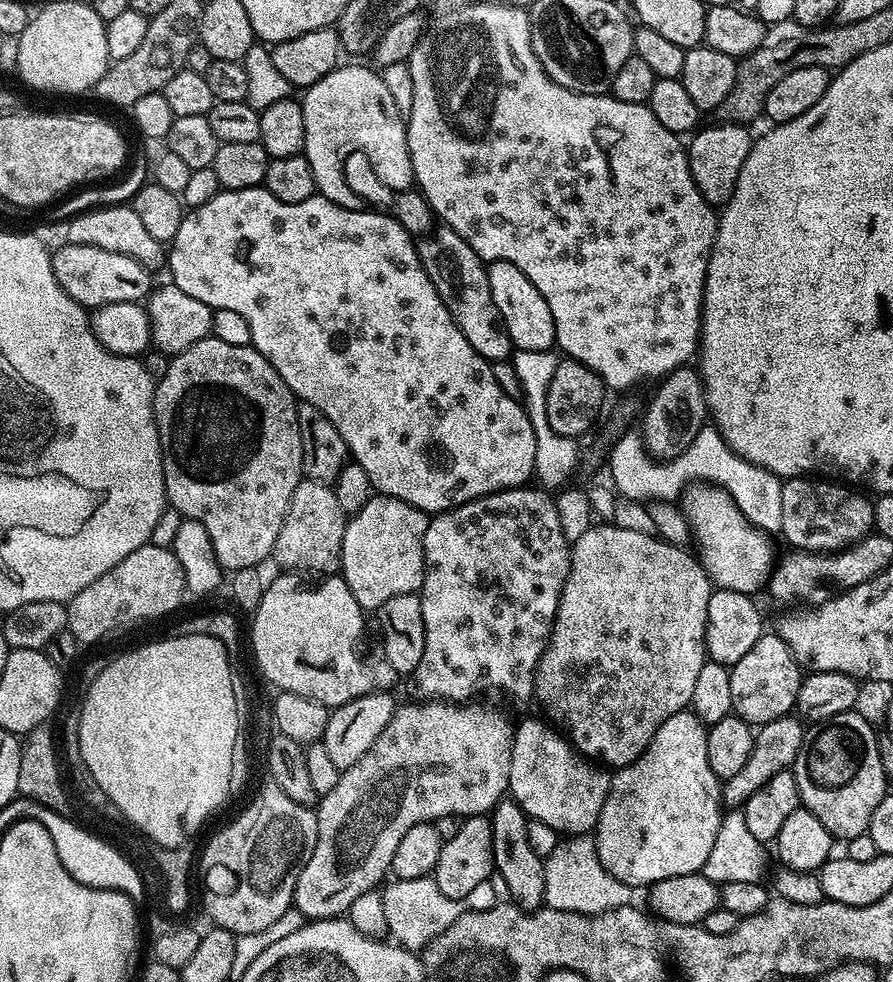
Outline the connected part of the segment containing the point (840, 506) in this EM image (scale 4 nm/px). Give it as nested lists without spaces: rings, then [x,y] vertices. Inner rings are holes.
[[[794,476],[785,479],[780,489],[782,490],[782,526],[779,535],[785,536],[792,543],[793,549],[821,554],[840,553],[854,544],[859,544],[873,531],[873,501],[867,500],[863,496],[865,495],[863,491],[847,483],[833,482],[828,478]]]

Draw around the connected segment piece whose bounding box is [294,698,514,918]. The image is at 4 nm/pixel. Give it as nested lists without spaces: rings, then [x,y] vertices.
[[[432,698],[429,704],[403,704],[396,708],[378,740],[354,766],[343,769],[338,786],[319,797],[315,809],[318,838],[310,862],[296,883],[294,906],[306,918],[340,918],[362,894],[379,889],[392,870],[394,850],[410,826],[430,824],[443,816],[482,816],[505,799],[510,782],[513,721],[480,704]]]

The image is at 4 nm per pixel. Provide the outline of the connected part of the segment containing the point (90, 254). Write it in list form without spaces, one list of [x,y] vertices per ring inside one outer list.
[[[61,243],[57,252],[51,253],[53,276],[62,290],[85,310],[101,308],[110,302],[143,301],[153,287],[153,273],[143,268],[126,254],[114,254],[114,250],[98,250],[98,246]]]

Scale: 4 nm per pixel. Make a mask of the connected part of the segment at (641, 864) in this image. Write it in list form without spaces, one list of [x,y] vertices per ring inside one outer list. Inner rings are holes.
[[[691,710],[670,714],[670,718],[654,730],[650,746],[642,750],[640,757],[624,768],[615,769],[602,814],[598,814],[594,839],[602,866],[614,874],[618,882],[640,890],[640,887],[657,884],[662,878],[700,872],[707,865],[722,819],[722,781],[710,770],[706,759],[707,737],[708,728]]]

